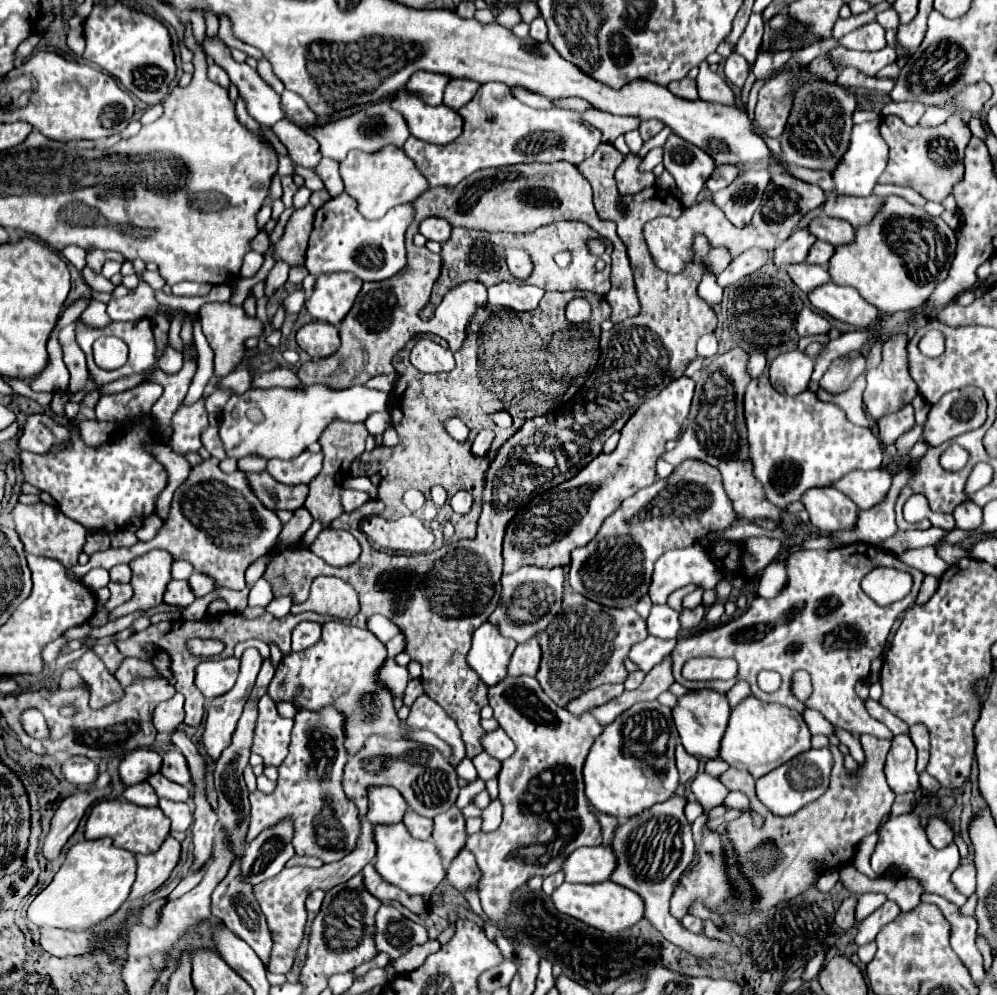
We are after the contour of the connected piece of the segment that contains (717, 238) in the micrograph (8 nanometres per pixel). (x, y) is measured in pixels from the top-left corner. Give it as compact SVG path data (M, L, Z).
M794 179L790 187L776 187L774 191L764 193L762 205L754 213L748 227L735 227L726 219L723 211L718 209L710 199L704 199L700 203L694 203L692 207L686 207L678 219L656 217L656 219L648 221L644 225L644 237L646 237L646 245L650 249L654 263L662 271L677 274L682 271L684 265L694 263L694 255L696 255L694 239L696 239L696 235L704 235L708 239L710 247L726 245L730 249L732 257L736 257L738 253L752 249L752 247L772 251L776 245L780 245L782 241L786 241L790 237L790 233L794 231L794 227L798 225L798 221L802 219L802 215L806 211L820 207L824 201L826 201L826 195L818 185L810 185L810 183L804 183L800 179Z

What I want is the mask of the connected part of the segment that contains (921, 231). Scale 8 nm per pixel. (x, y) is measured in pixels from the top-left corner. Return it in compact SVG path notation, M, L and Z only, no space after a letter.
M888 195L882 199L882 213L870 225L858 227L850 245L834 249L834 257L828 261L830 281L858 289L882 313L910 311L926 303L934 287L948 275L956 241L954 229L940 217L930 217L922 207Z

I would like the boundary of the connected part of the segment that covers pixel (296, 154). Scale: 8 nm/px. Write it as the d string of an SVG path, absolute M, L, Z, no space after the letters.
M284 119L278 121L276 125L272 125L272 131L278 135L278 139L286 145L290 159L302 167L314 169L318 165L320 151L318 151L318 141L314 137L310 137L302 127L298 127L296 123Z

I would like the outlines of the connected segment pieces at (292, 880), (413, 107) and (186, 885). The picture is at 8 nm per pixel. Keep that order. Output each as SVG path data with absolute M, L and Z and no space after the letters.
M360 819L360 821L362 821L362 831L360 831L358 843L362 843L362 845L358 845L344 859L340 859L336 863L322 865L320 869L310 869L310 867L282 869L278 875L254 885L256 901L260 903L260 909L268 919L268 927L270 927L272 939L274 939L274 947L272 947L272 955L270 955L270 963L268 963L268 969L272 973L288 973L292 969L294 961L296 961L296 951L298 951L298 947L304 939L304 927L306 927L304 901L306 901L308 893L312 893L314 889L328 891L334 885L340 885L342 881L348 881L350 877L358 875L362 871L362 867L366 863L370 863L372 857L376 855L376 843L372 839L372 825L370 825L368 819Z
M400 91L392 107L406 117L410 133L426 143L448 145L462 133L462 117L446 105L430 107L418 101L418 97Z
M200 869L200 871L196 871L196 873L190 873L190 875L186 875L178 885L176 885L176 889L168 895L168 899L176 899L176 897L180 897L180 895L184 895L186 891L190 891L200 879L202 879L202 875L204 875L204 869Z

